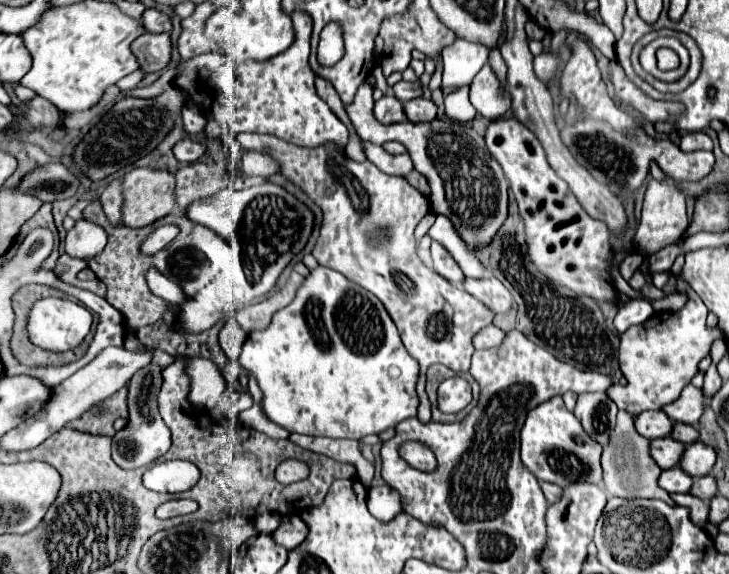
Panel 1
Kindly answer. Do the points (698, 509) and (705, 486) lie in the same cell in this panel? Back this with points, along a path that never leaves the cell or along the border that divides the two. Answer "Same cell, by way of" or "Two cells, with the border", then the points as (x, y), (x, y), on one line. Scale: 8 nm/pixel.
Two cells, with the border (689, 493), (693, 496), (699, 497), (700, 499), (702, 499), (702, 501), (709, 502)

